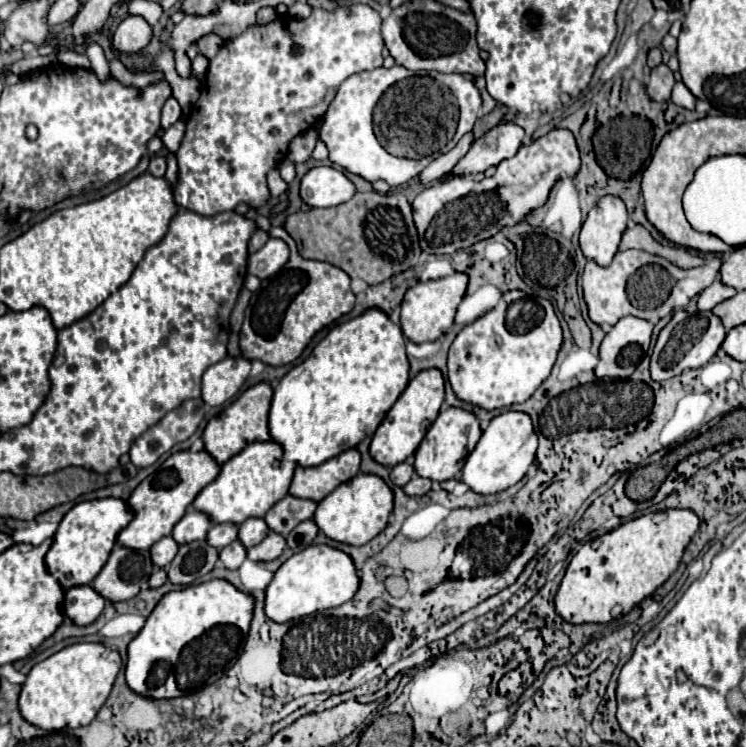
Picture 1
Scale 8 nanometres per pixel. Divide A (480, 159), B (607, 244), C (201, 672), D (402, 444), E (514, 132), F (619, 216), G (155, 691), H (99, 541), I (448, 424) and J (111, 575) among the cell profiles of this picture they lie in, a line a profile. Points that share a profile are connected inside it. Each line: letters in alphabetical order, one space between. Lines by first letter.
A E
B F
C G
D
H
I
J

